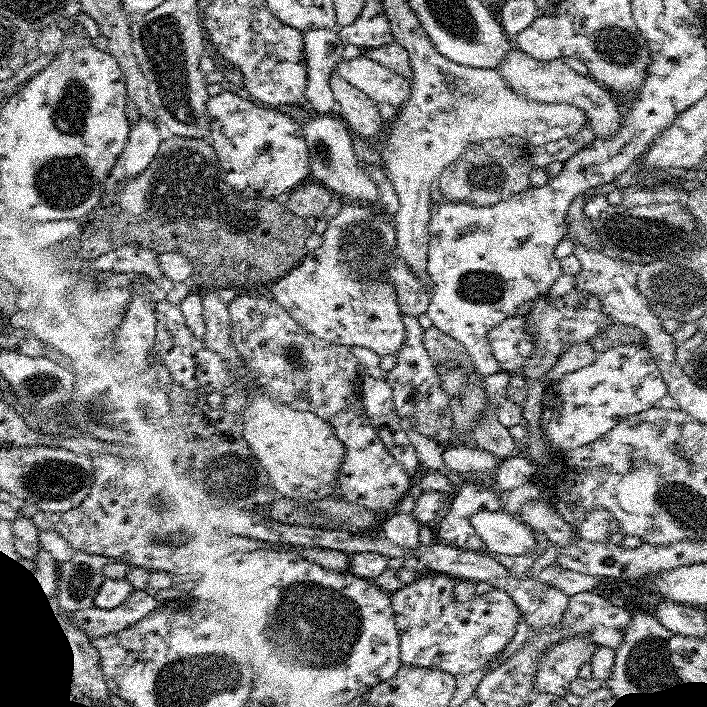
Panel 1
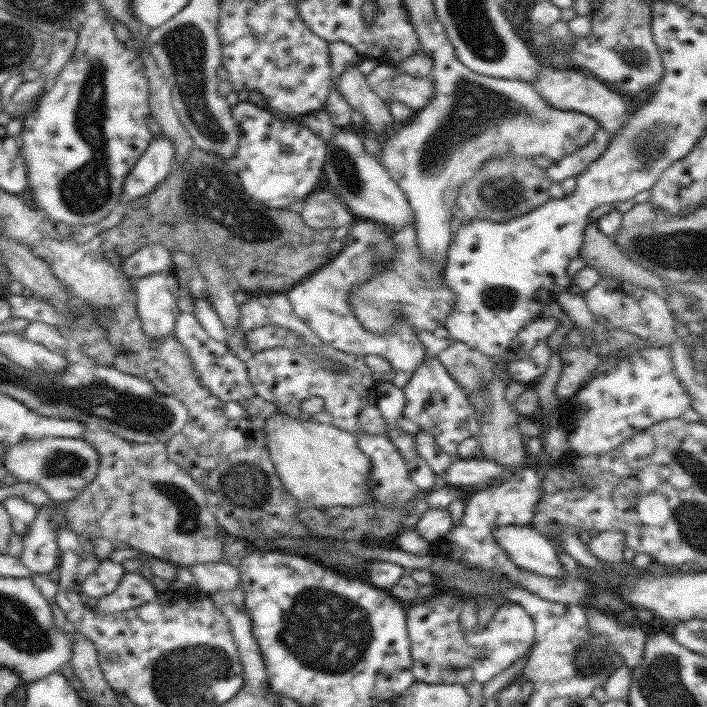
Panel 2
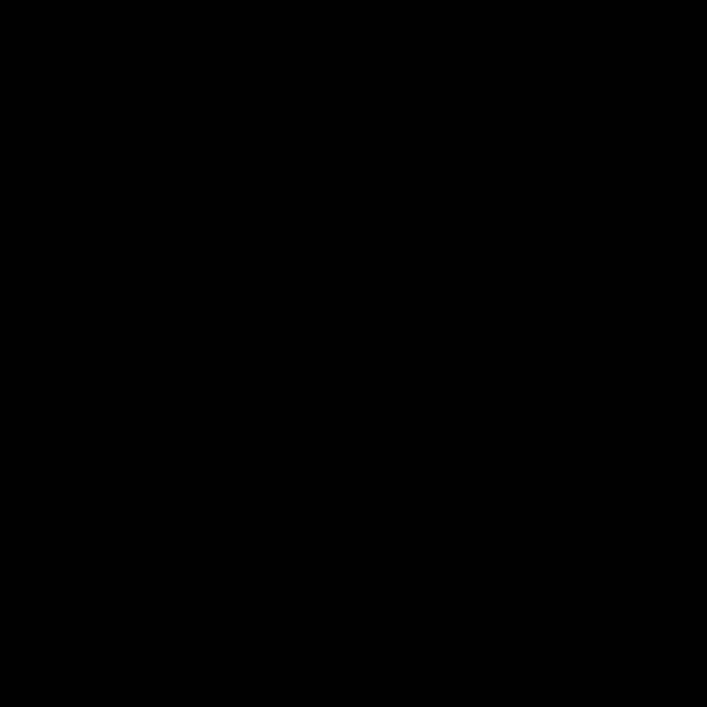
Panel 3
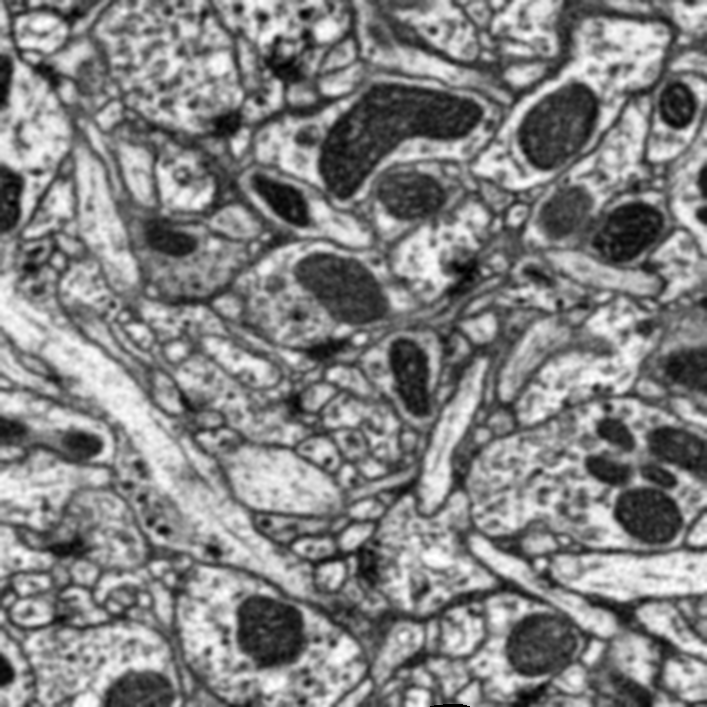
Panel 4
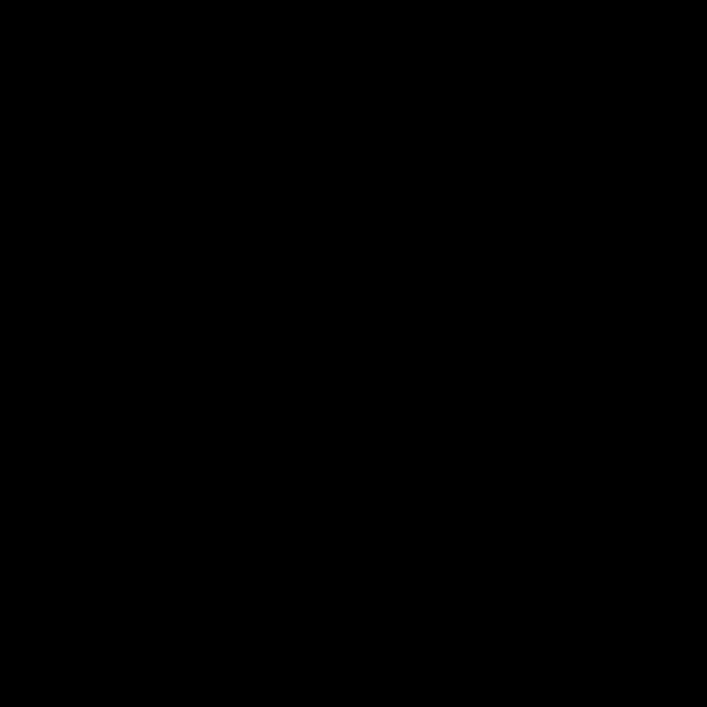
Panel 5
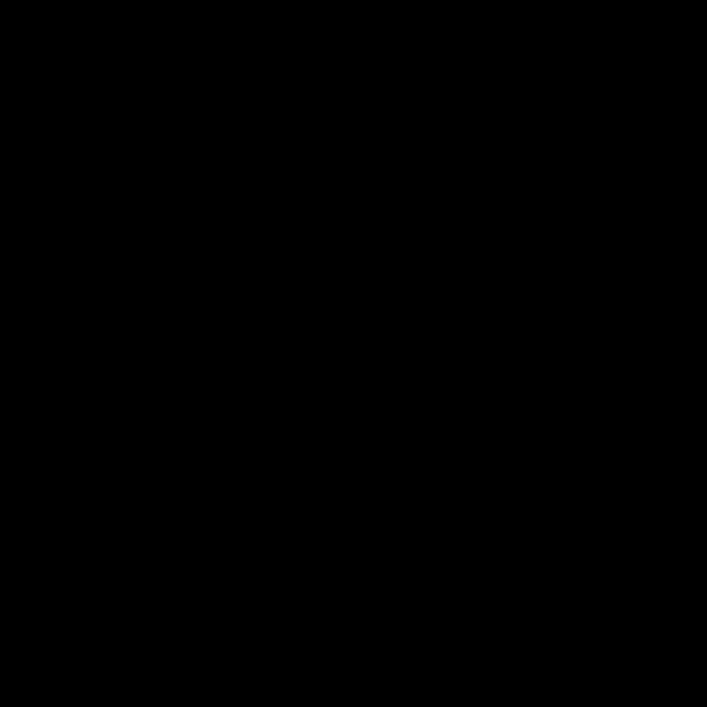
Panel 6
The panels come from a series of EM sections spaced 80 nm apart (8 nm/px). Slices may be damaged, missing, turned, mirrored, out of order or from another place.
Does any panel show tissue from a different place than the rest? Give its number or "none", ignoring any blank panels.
none

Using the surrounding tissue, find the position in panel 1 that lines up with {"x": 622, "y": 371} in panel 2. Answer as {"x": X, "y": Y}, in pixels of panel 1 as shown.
{"x": 607, "y": 358}

